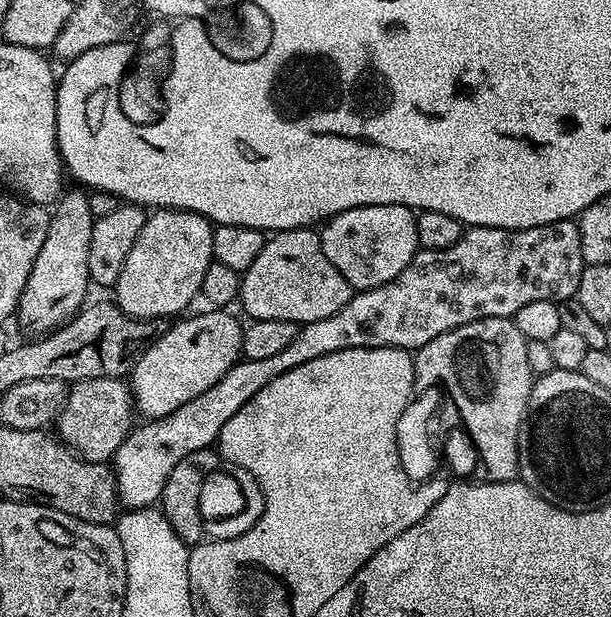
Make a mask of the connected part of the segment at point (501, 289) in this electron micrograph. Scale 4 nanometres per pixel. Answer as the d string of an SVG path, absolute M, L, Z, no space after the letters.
M571 220L534 226L528 230L472 226L464 229L459 239L443 250L420 249L411 259L411 263L393 280L381 286L372 286L370 290L352 293L349 304L345 304L341 312L325 320L302 323L296 329L293 340L289 340L289 344L285 344L281 352L277 352L275 356L269 356L269 360L240 360L229 372L225 372L225 376L221 376L221 380L217 380L217 384L213 384L207 392L201 392L201 396L189 400L189 404L181 404L181 408L169 412L169 416L144 421L142 423L144 426L136 425L126 440L115 449L113 455L114 493L122 505L124 502L127 510L145 510L154 507L160 495L163 494L169 472L184 458L190 458L199 450L208 449L218 439L221 428L225 426L225 420L229 420L233 412L237 412L265 384L269 384L271 378L281 376L281 372L287 372L297 364L305 364L309 360L317 360L317 356L325 356L329 352L339 352L345 348L400 346L403 350L415 352L420 346L429 344L429 340L453 328L461 328L470 322L476 322L482 318L514 319L515 313L533 300L560 303L567 299L574 299L584 265L579 227Z

